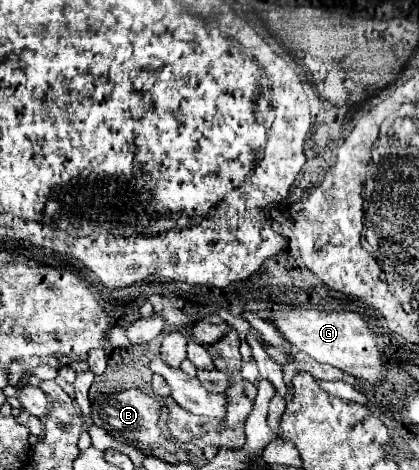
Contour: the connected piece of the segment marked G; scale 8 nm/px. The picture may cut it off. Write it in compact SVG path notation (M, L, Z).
M294 308L278 316L274 320L274 326L282 332L286 342L306 352L316 362L336 366L342 372L354 378L364 378L370 384L376 384L384 378L386 368L380 360L380 350L376 346L376 340L364 317L356 312L346 312L346 310L344 312L318 312L318 310Z

